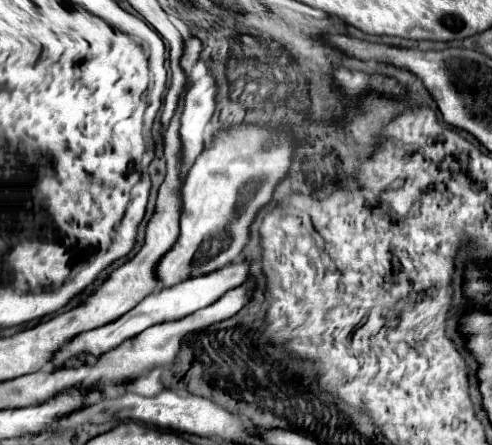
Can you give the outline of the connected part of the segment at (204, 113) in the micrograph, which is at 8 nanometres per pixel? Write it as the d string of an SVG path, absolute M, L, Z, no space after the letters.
M206 72L200 80L196 80L192 84L192 88L186 94L186 104L184 104L184 112L182 112L182 128L180 128L180 136L182 136L182 178L186 176L188 168L194 164L194 160L198 158L198 154L202 152L204 146L204 128L210 122L214 108L216 108L216 78Z

